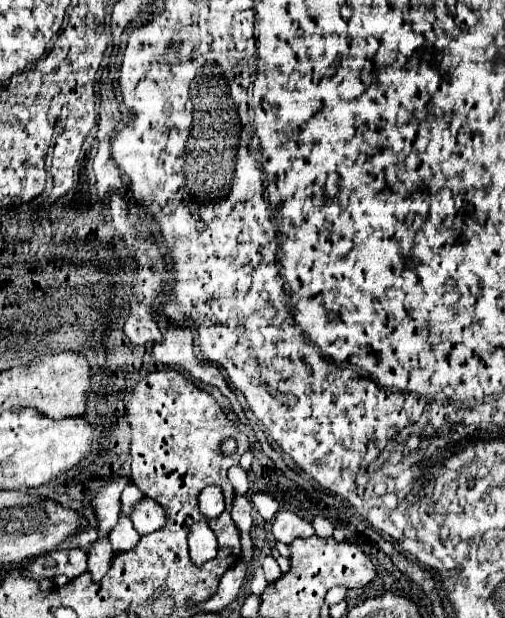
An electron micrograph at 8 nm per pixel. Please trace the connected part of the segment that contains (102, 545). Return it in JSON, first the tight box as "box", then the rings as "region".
{"box":[88,533,114,579],"region":[[[108,533],[106,537],[98,537],[98,541],[88,547],[88,571],[92,573],[94,579],[100,579],[104,571],[110,569],[112,557],[114,557],[114,551],[108,541]]]}

